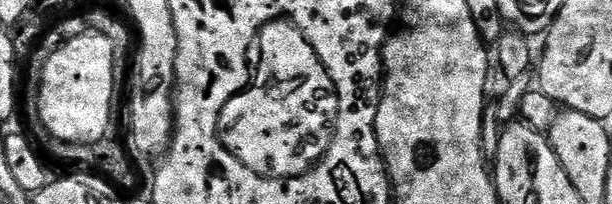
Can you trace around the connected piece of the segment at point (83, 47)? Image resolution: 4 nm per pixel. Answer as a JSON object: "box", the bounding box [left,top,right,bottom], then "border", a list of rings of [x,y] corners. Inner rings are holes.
{"box":[37,32,115,144],"border":[[[88,32],[79,38],[71,38],[71,42],[67,42],[63,46],[59,46],[59,50],[55,50],[55,54],[51,54],[44,61],[45,69],[41,72],[41,93],[37,96],[37,112],[41,115],[41,124],[45,127],[44,131],[48,135],[54,136],[56,140],[63,142],[71,142],[72,144],[92,144],[106,139],[109,128],[109,115],[113,112],[113,64],[115,65],[115,57],[113,54],[113,44],[108,38],[101,35],[100,32]]]}

